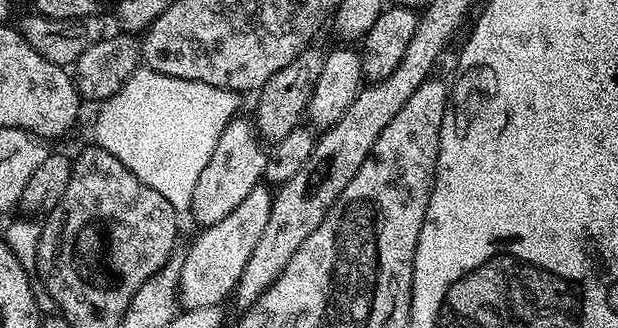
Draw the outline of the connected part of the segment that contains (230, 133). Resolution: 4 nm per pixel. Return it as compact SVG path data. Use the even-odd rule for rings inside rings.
M239 115L228 123L228 127L224 127L216 143L216 151L212 151L212 159L208 159L204 171L200 171L200 179L196 179L188 213L199 221L199 226L220 223L220 219L234 210L248 196L248 191L265 178L267 150L254 128L253 120L246 118L245 121L244 117Z

